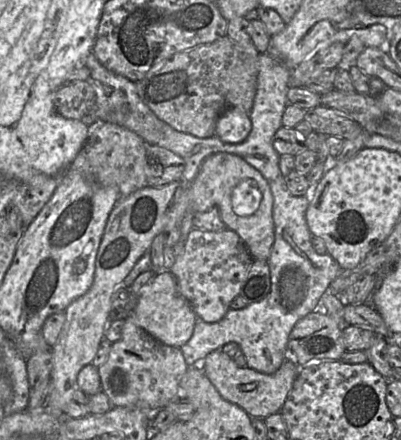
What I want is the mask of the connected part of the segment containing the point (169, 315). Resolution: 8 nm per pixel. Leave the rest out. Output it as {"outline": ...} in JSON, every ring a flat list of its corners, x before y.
{"outline":[[169,269,157,272,153,279,140,290,131,314,136,323,157,341,178,348,189,341,196,321,194,310,180,295,176,279]]}

